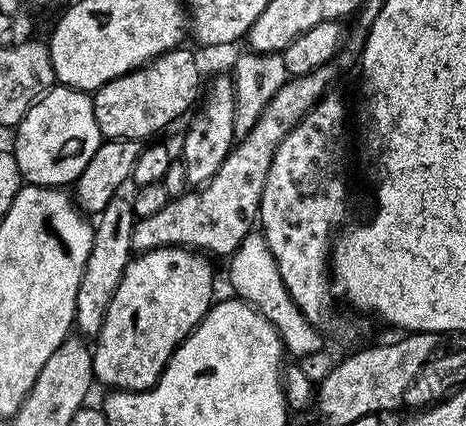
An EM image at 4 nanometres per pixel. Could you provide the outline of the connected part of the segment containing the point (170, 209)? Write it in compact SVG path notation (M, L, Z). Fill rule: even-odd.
M334 64L321 66L316 68L316 72L286 81L280 92L268 100L263 114L252 125L252 130L241 140L235 141L234 149L228 152L224 164L220 164L220 172L216 172L212 180L208 180L197 193L186 192L190 194L171 197L158 212L135 221L132 228L132 251L145 252L160 250L164 246L180 246L207 255L233 255L258 222L264 184L268 180L272 156L280 140L284 140L291 128L333 87L330 85L338 74L336 67Z

